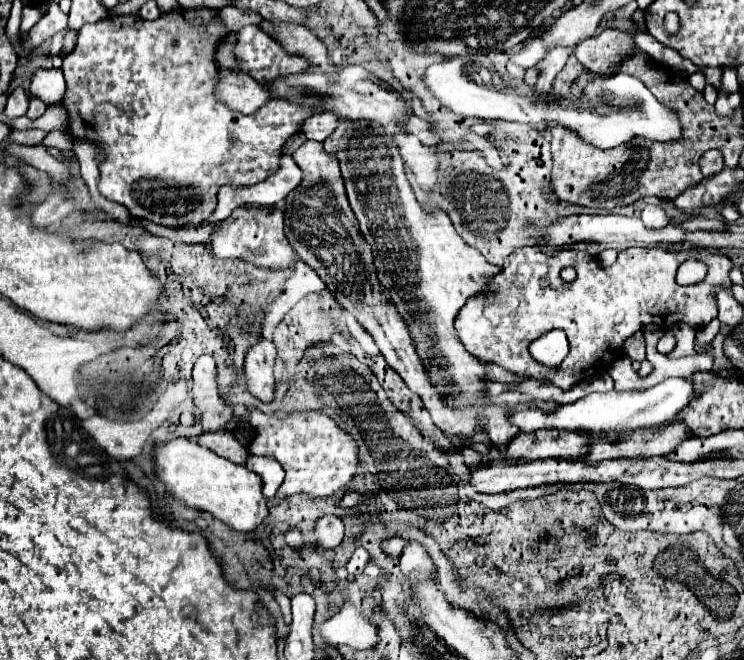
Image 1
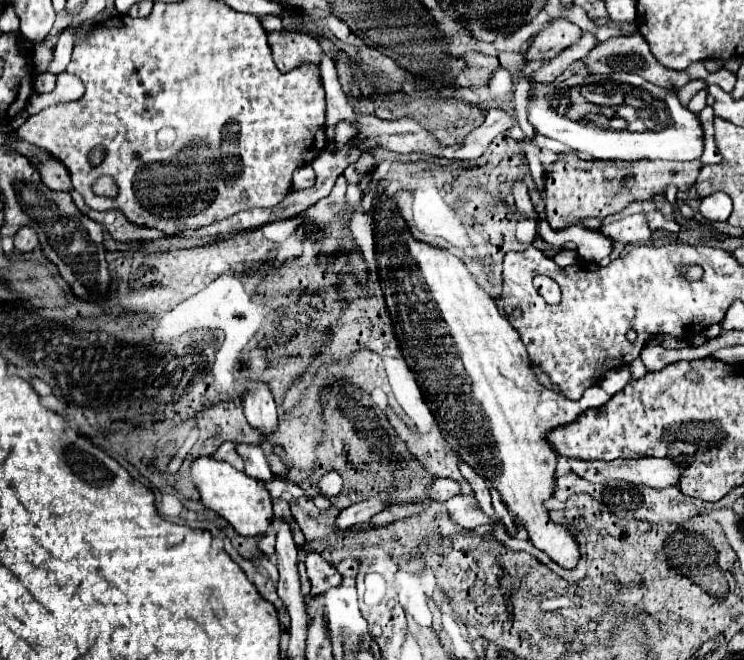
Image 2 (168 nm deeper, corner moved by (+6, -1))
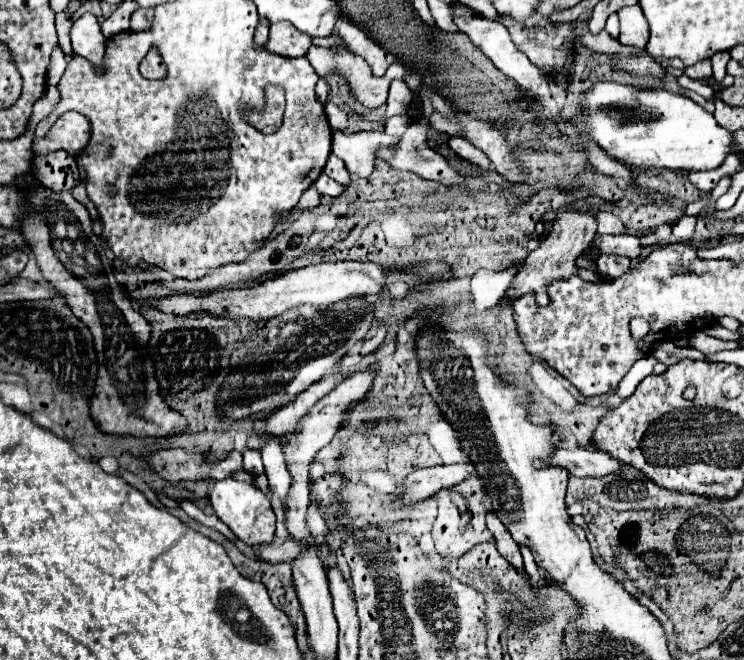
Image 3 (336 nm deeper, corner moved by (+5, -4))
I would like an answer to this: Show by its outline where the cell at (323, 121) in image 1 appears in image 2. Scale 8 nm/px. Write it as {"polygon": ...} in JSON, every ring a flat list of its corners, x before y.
{"polygon":[[348,121,336,123,336,127,334,127,334,141,336,141,336,145,342,147,346,141,350,141,350,137,354,137,354,133,356,133,356,127,350,125]]}

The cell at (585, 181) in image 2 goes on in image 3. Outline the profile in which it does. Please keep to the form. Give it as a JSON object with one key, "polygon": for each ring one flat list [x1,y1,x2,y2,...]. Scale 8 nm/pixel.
{"polygon":[[579,210,557,212,557,220,553,222,549,236,541,242,541,246,537,250,533,250,527,256,527,260,519,268,517,276,513,278,511,286,503,294,501,302,513,302,513,300,517,300,519,296,525,296,525,294,535,294,535,296,547,294,545,288,551,282,567,280,567,278,575,276,577,274,577,258,591,246,595,234,597,234,595,230,597,230,597,224,595,224,595,218,593,218,591,212,579,212]]}

